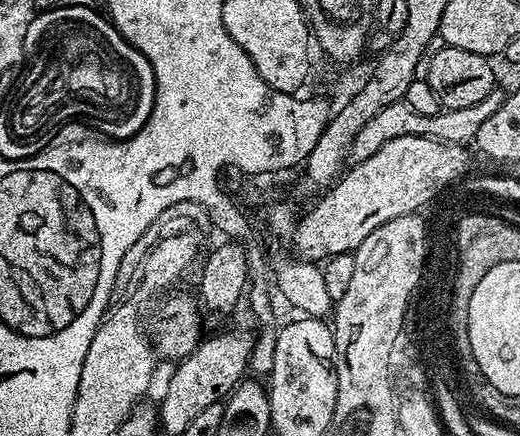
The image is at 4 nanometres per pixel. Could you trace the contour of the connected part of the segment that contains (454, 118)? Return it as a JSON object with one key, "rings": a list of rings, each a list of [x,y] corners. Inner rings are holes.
{"rings":[[[496,88],[488,92],[488,96],[480,100],[480,104],[472,104],[459,110],[443,108],[436,116],[420,116],[420,112],[412,112],[412,108],[408,108],[405,100],[388,104],[388,108],[380,108],[380,112],[376,112],[376,116],[372,116],[372,120],[368,120],[368,124],[364,124],[360,132],[356,132],[356,140],[352,140],[349,161],[355,163],[368,160],[368,156],[380,152],[380,148],[384,148],[388,140],[396,140],[396,136],[424,136],[439,138],[442,142],[469,143],[476,136],[480,124],[484,124],[484,120],[488,120],[488,116],[492,116],[492,112],[500,108],[503,97],[503,91]]]}

